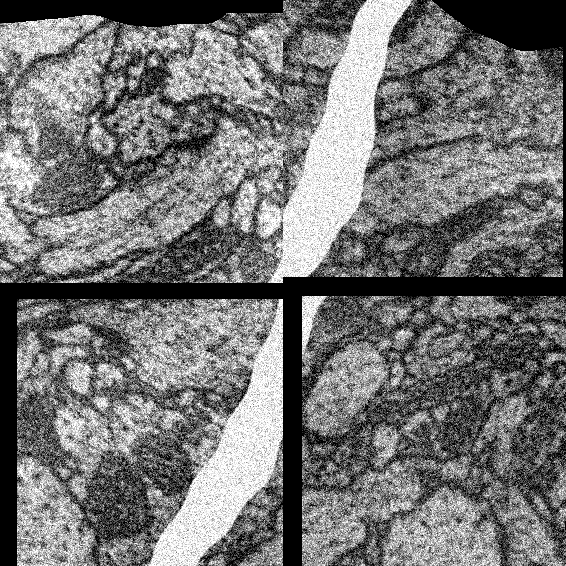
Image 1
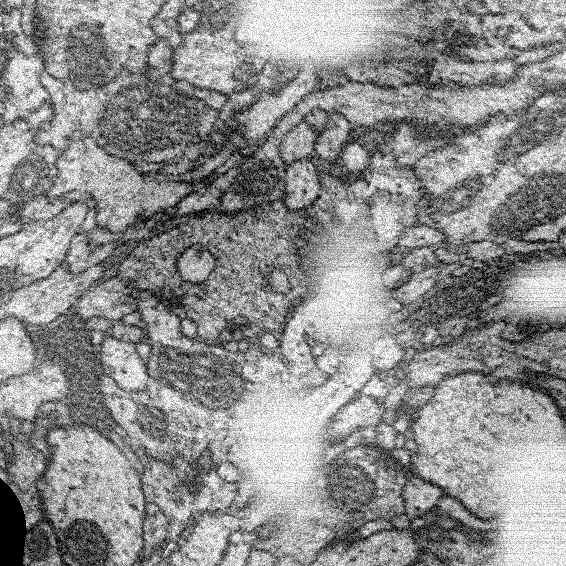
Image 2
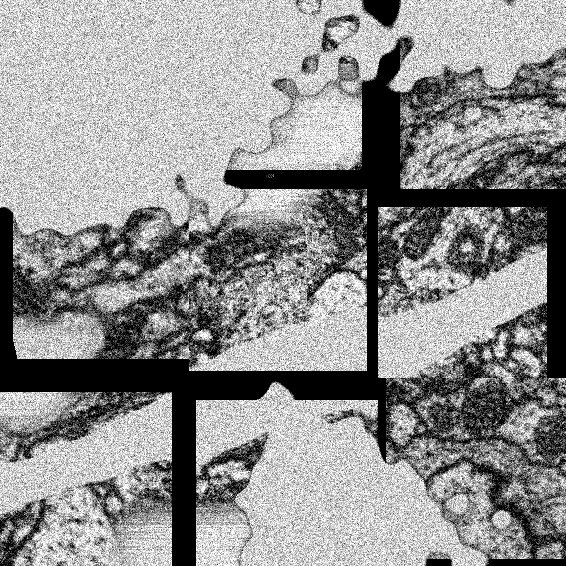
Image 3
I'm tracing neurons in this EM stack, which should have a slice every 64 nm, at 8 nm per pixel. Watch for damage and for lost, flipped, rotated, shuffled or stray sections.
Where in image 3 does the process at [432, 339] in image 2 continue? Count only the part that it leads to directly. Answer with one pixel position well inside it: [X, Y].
[457, 400]

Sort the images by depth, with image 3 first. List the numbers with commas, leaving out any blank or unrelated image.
3, 1, 2

